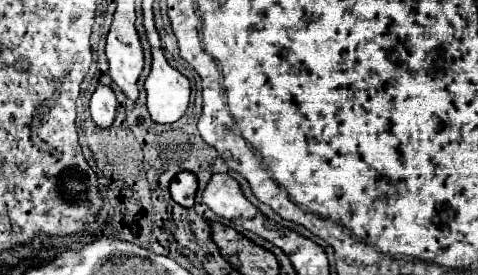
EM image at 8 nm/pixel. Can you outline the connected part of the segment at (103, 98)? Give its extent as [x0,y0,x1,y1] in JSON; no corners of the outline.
[90,85,118,129]

